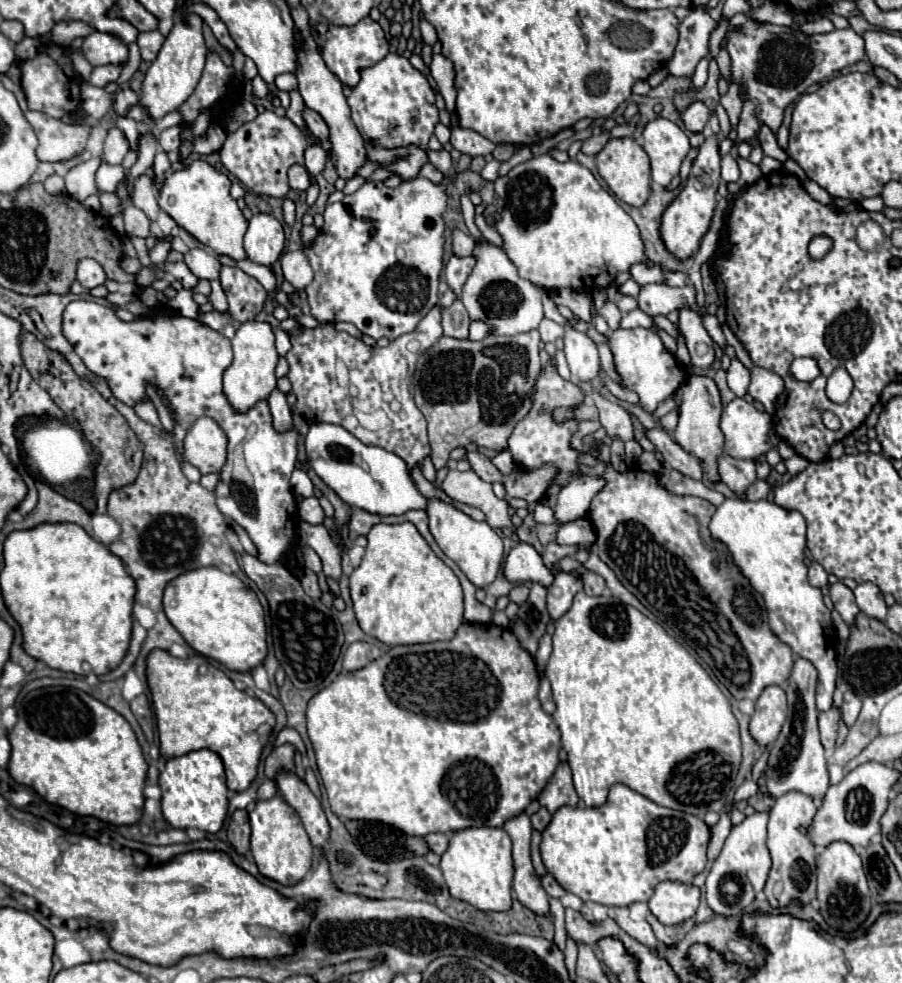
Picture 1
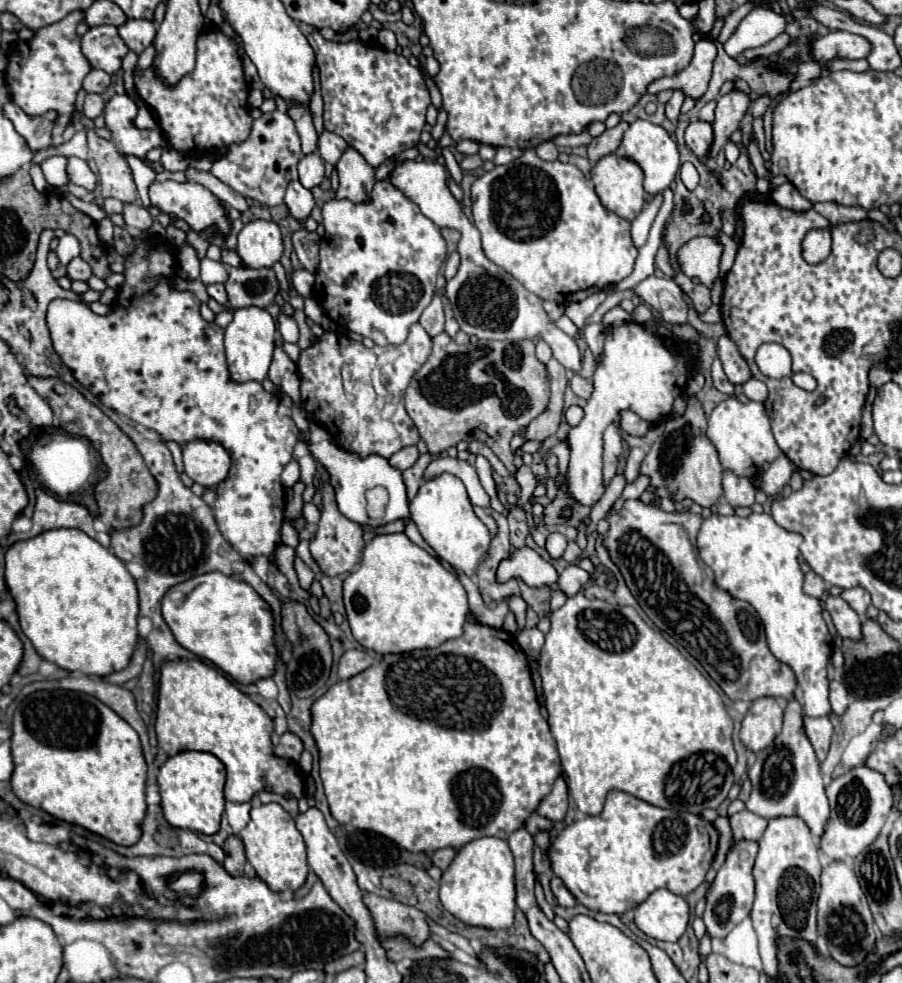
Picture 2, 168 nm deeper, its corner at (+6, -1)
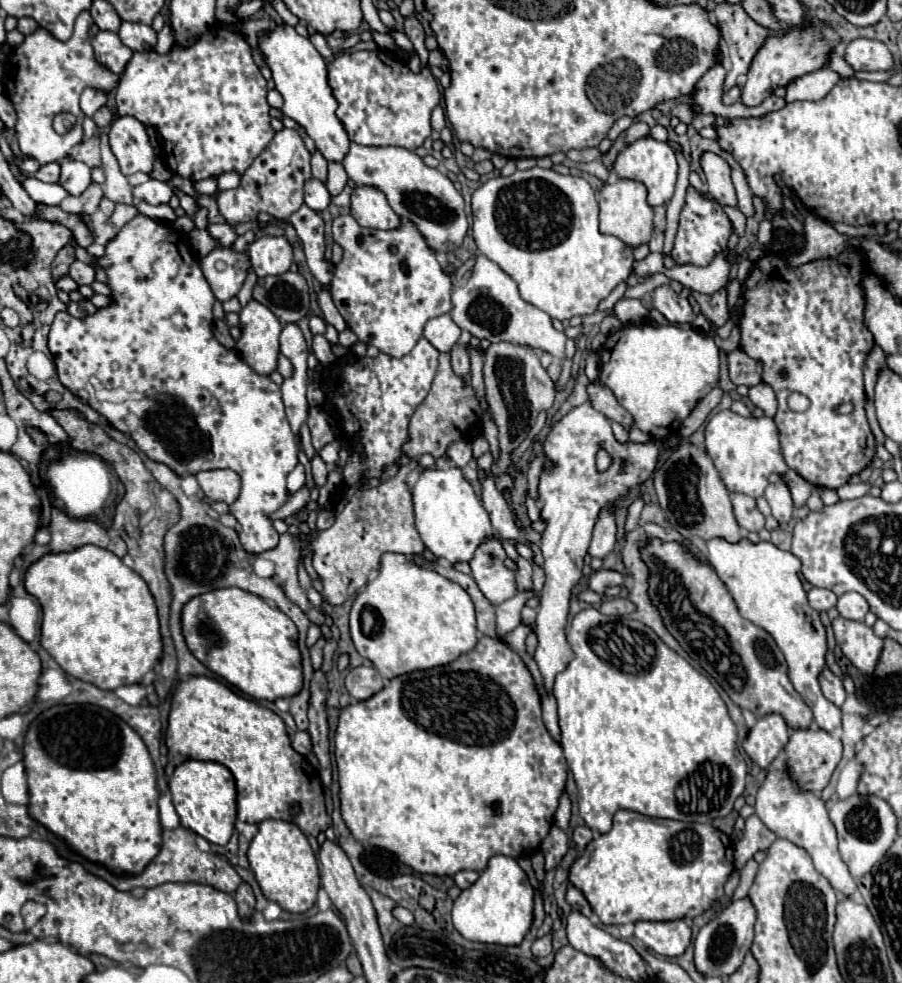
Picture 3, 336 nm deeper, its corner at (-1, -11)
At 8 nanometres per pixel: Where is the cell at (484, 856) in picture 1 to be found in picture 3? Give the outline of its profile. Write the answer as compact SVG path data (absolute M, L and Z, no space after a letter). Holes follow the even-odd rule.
M493 856L479 880L455 900L453 926L463 938L473 942L517 946L533 922L533 896L535 890L521 866L509 856Z

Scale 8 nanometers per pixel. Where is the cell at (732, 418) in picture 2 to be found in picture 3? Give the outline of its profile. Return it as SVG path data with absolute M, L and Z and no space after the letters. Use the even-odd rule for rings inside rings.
M721 410L717 412L705 426L705 450L709 454L709 458L713 460L715 468L719 470L719 476L723 478L723 482L727 484L729 492L741 492L747 494L751 498L759 498L763 496L767 484L769 484L769 476L773 472L783 474L787 470L787 464L781 456L781 446L779 446L779 432L777 426L773 422L773 418L743 418L731 410Z

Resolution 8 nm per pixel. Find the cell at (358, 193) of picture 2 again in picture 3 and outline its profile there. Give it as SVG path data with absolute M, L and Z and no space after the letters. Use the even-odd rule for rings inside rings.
M361 186L361 188L353 190L351 216L361 226L367 226L367 228L395 230L401 226L401 220L387 204L385 194L375 188L369 188L369 186Z

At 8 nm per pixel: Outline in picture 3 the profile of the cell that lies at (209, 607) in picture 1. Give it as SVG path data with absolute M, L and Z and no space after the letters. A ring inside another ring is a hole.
M241 588L211 590L189 600L183 608L183 636L191 654L217 676L225 678L231 686L255 700L277 700L291 698L303 688L303 666L301 652L297 646L297 626L281 610L271 608L263 598L245 592Z

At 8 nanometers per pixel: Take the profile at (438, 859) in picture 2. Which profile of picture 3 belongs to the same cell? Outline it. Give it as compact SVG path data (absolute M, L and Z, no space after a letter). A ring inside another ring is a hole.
M461 870L461 872L457 872L457 874L453 876L455 884L457 884L461 890L465 890L467 886L471 886L471 882L475 882L475 878L479 878L479 874L473 872L473 870Z

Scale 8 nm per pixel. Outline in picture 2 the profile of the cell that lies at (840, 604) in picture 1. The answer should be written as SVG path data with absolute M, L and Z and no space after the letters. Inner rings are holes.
M828 596L826 598L826 610L832 616L832 622L838 630L838 634L842 638L852 638L852 640L860 640L862 632L860 632L860 618L858 614L848 606L846 600L842 600L840 596Z

